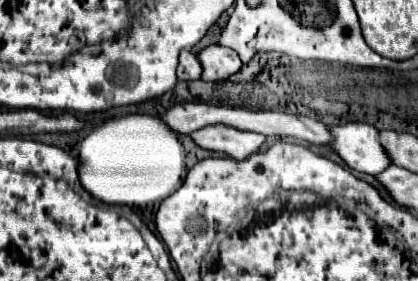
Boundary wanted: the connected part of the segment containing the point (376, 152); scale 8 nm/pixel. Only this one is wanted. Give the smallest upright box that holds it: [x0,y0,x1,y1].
[332,123,392,175]

